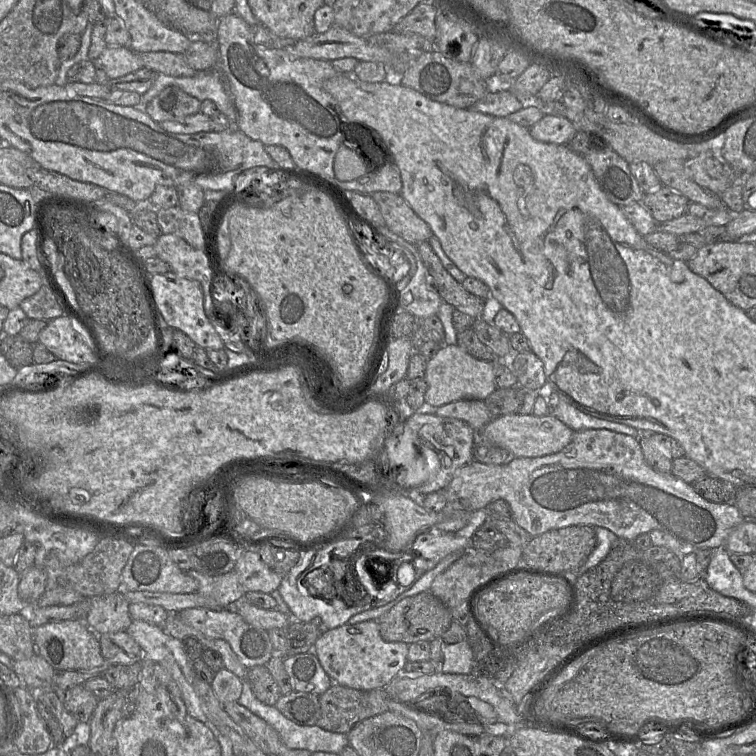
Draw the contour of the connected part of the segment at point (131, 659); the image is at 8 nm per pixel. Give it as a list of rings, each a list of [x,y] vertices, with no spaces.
[[[126,631],[100,634],[98,641],[108,665],[131,665],[144,661],[141,647]]]

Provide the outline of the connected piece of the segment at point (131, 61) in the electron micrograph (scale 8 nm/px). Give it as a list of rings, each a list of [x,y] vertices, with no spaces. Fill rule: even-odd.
[[[108,46],[96,60],[92,60],[97,68],[102,68],[107,77],[117,79],[136,72],[143,66],[139,54],[128,47]]]

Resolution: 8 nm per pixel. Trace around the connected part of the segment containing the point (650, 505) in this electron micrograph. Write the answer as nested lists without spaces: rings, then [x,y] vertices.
[[[587,429],[587,430],[582,430],[582,431],[574,431],[573,437],[571,442],[564,447],[561,451],[554,453],[554,454],[550,454],[550,455],[546,455],[546,456],[541,456],[541,457],[535,457],[535,458],[514,458],[511,462],[509,462],[508,464],[503,464],[503,465],[487,465],[487,464],[483,464],[483,463],[479,463],[477,461],[472,460],[471,462],[467,463],[466,465],[460,467],[459,469],[457,469],[452,477],[451,482],[448,484],[448,486],[443,490],[443,491],[437,491],[437,492],[444,492],[445,498],[447,500],[447,503],[451,506],[451,507],[461,507],[462,509],[466,510],[467,512],[477,512],[478,510],[485,510],[485,508],[493,501],[498,500],[498,499],[502,499],[505,502],[508,503],[508,505],[511,508],[512,511],[512,520],[518,524],[522,529],[524,529],[527,533],[529,533],[532,537],[536,537],[538,535],[541,535],[549,530],[553,530],[553,529],[560,529],[560,528],[565,528],[565,527],[569,527],[569,526],[578,526],[578,525],[586,525],[586,526],[591,526],[591,527],[603,527],[606,528],[608,530],[610,530],[612,533],[614,533],[619,539],[624,539],[626,541],[632,541],[633,539],[635,539],[639,534],[642,533],[649,533],[652,530],[660,530],[662,532],[665,532],[671,536],[673,536],[676,540],[678,540],[678,542],[682,545],[682,551],[691,551],[694,552],[696,551],[696,549],[699,548],[710,548],[710,549],[714,549],[720,546],[725,546],[725,541],[727,539],[727,537],[729,536],[729,534],[731,533],[731,531],[737,527],[738,525],[740,525],[745,519],[742,516],[741,512],[739,511],[739,509],[730,502],[724,502],[724,503],[714,503],[714,502],[710,502],[708,500],[706,500],[705,498],[701,497],[693,488],[690,484],[684,482],[682,479],[672,475],[671,473],[659,473],[657,471],[655,471],[654,469],[652,469],[645,461],[639,441],[637,438],[626,435],[626,434],[622,434],[622,433],[617,433],[614,431],[610,431],[607,429]]]

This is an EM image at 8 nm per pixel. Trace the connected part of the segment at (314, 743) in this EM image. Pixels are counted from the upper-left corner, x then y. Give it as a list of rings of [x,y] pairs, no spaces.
[[[243,680],[242,693],[237,703],[272,726],[289,749],[339,754],[349,745],[347,734],[326,731],[317,725],[298,725],[286,718],[275,706],[262,703],[256,698],[246,680]]]

